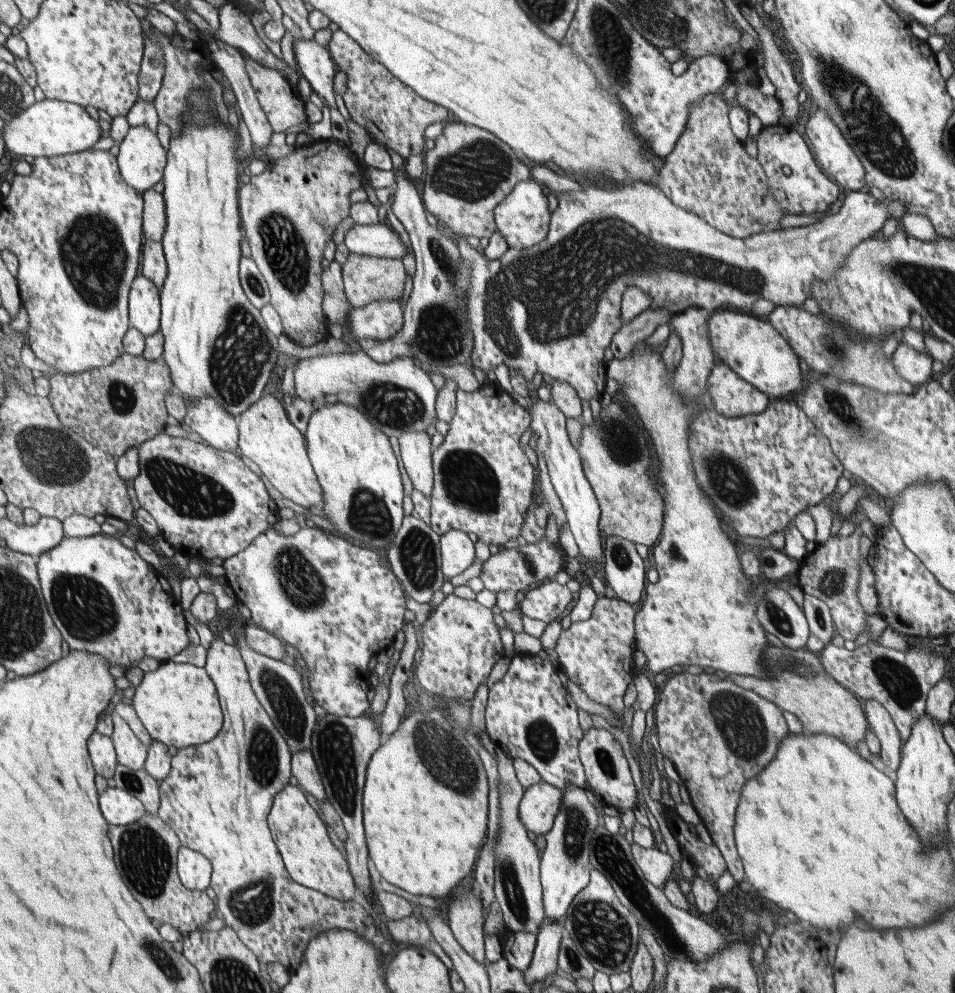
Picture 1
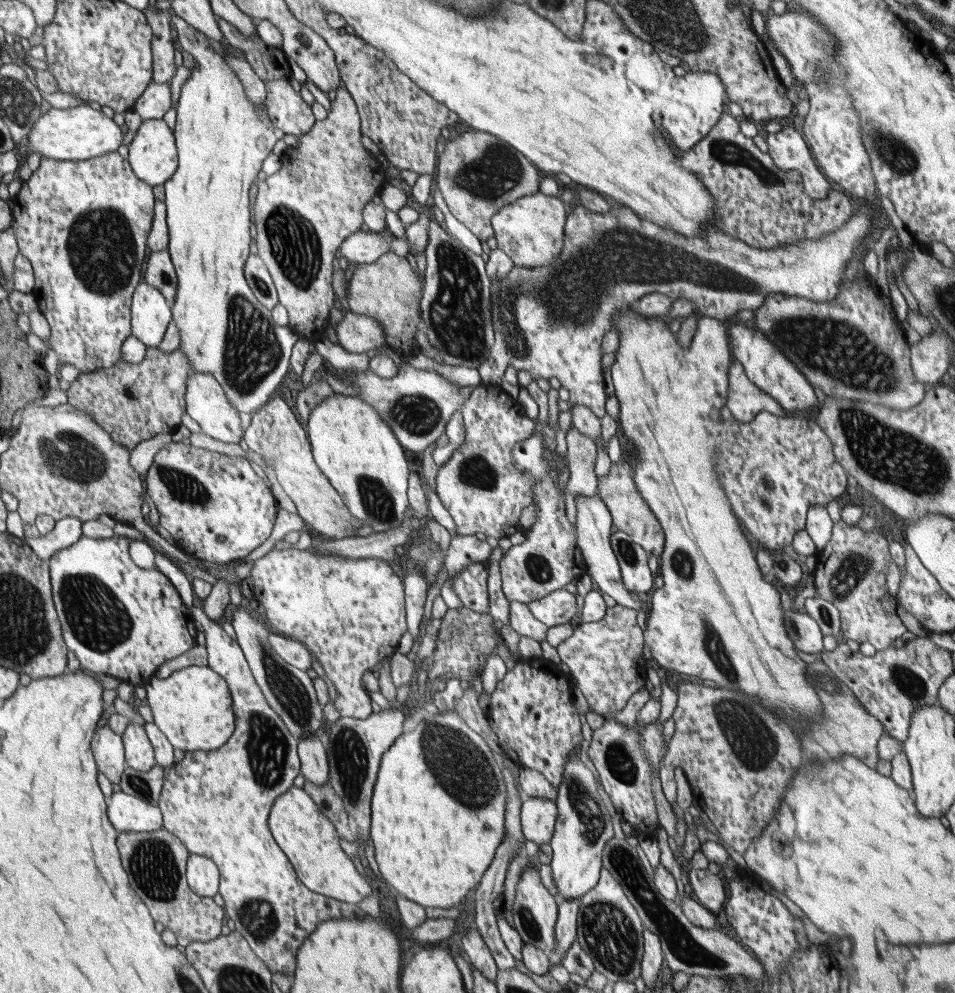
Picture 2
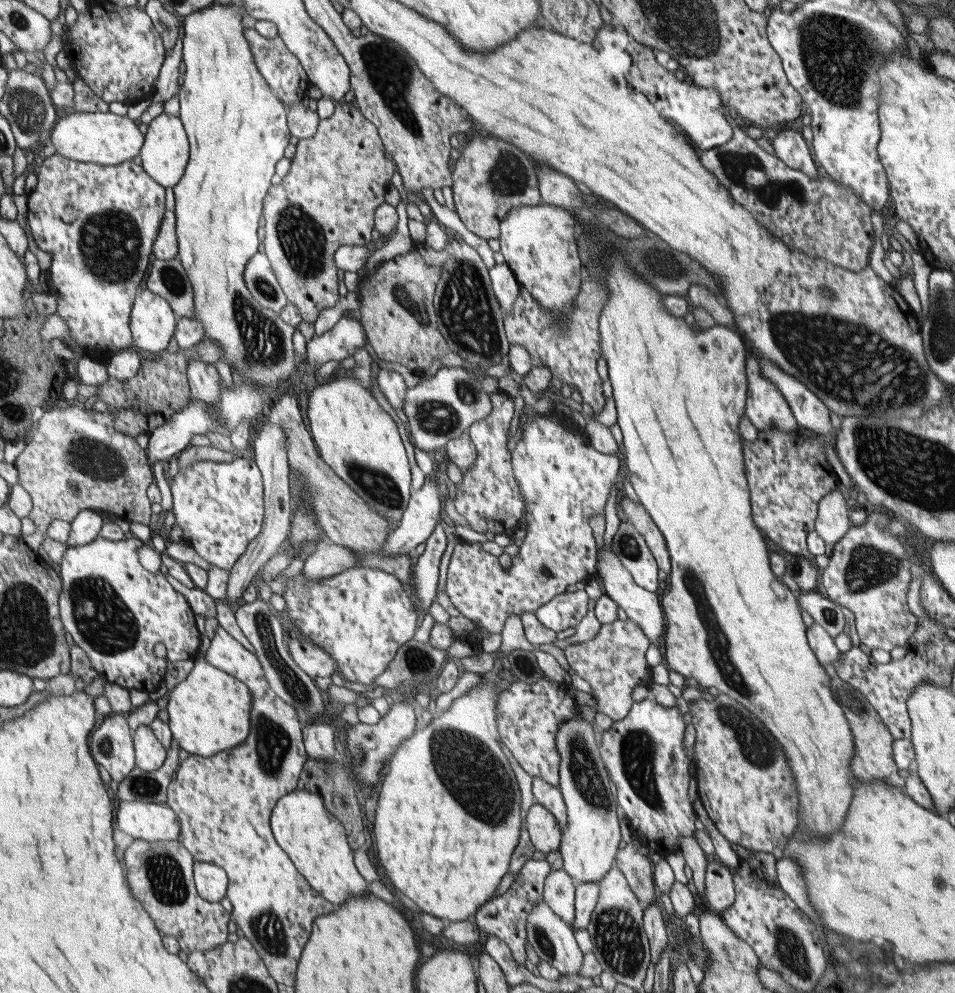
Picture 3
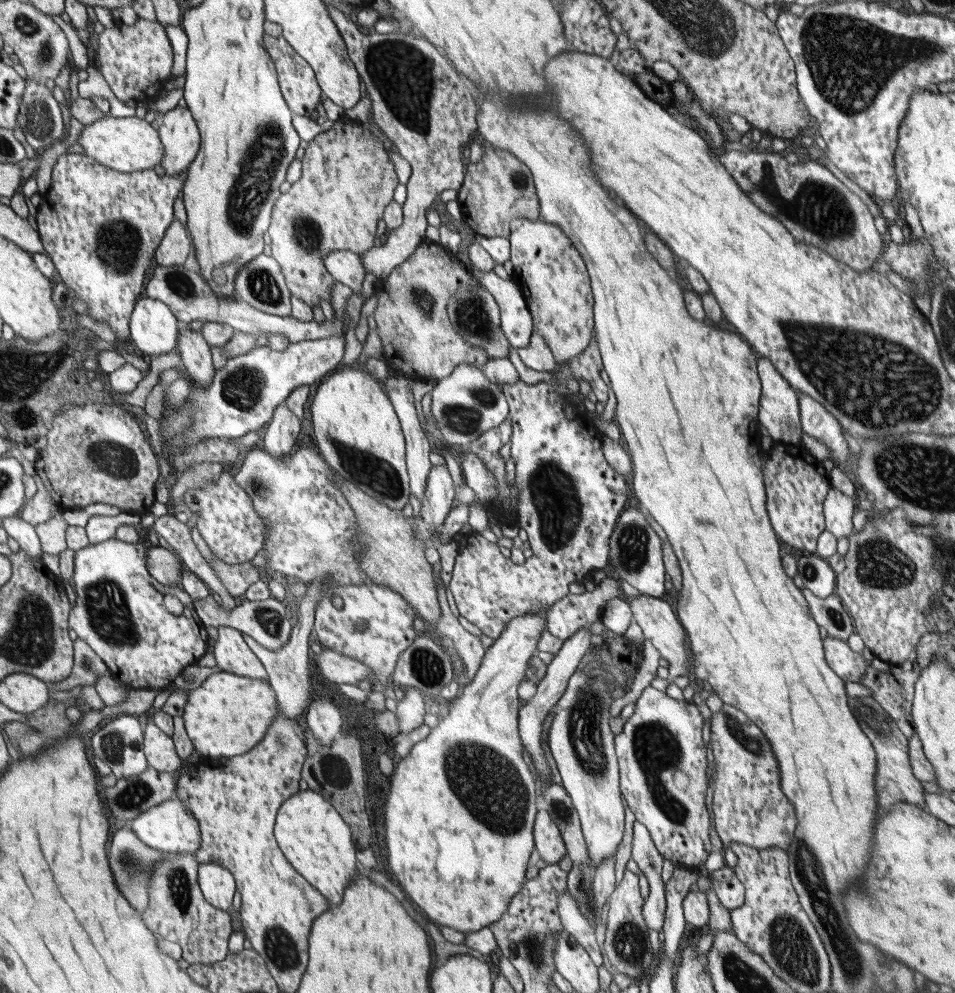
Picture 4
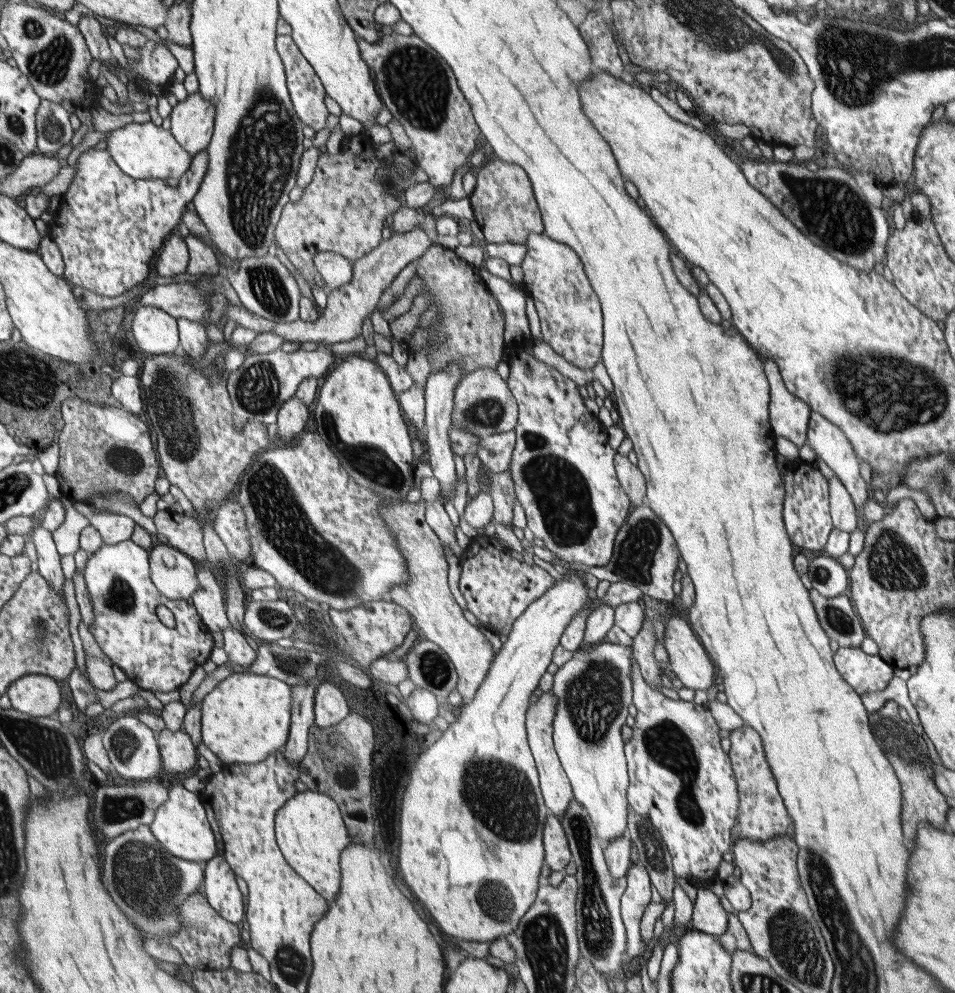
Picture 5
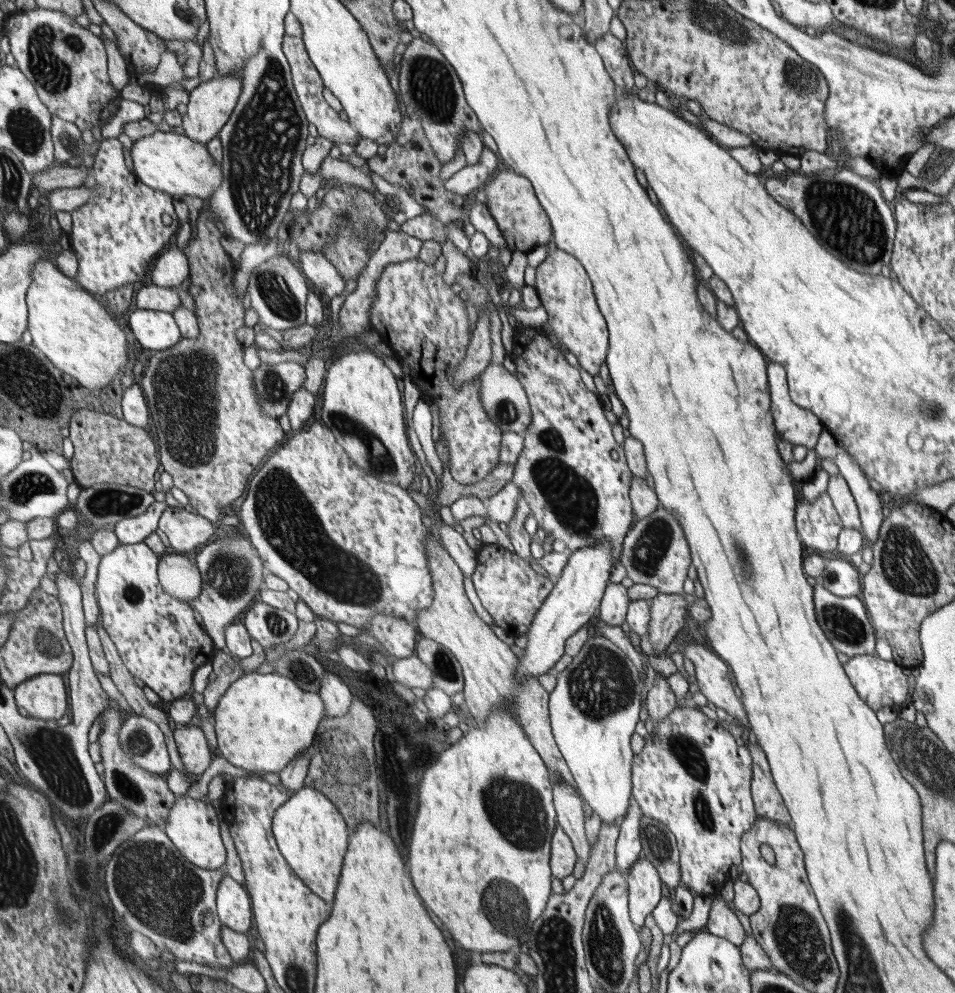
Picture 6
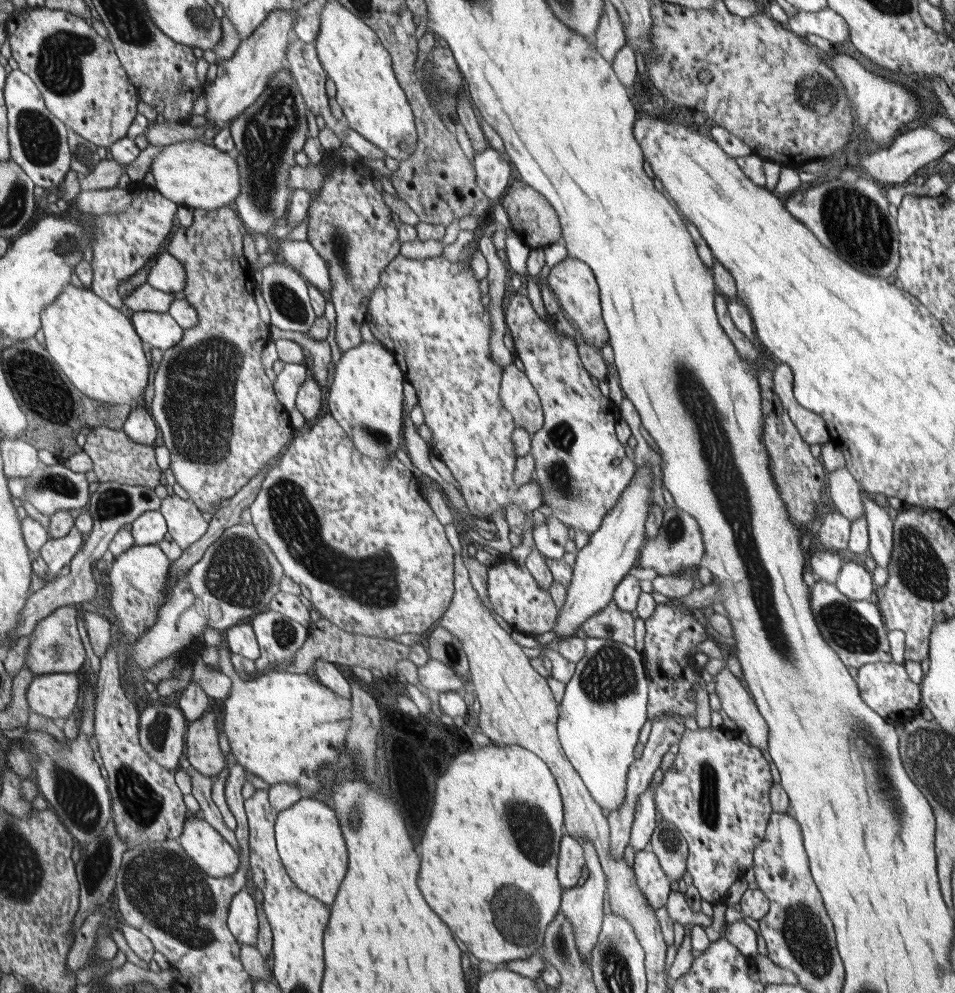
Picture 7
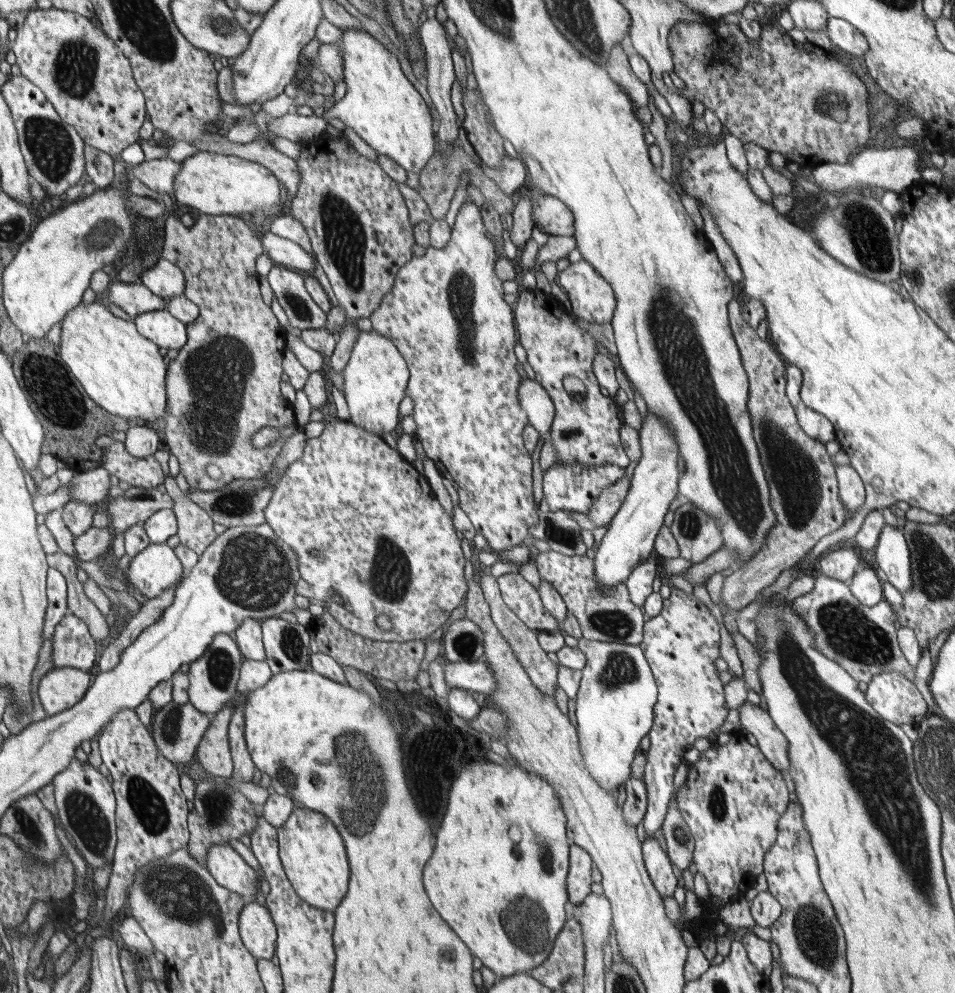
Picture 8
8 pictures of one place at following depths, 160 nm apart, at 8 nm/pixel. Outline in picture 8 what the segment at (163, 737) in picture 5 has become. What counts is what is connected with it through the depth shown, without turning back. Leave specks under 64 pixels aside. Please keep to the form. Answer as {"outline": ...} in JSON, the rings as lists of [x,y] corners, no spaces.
{"outline":[[[224,707],[220,712],[212,714],[212,725],[196,750],[196,760],[217,777],[230,777],[235,768],[230,744],[228,743],[228,724],[232,716],[232,708]]]}

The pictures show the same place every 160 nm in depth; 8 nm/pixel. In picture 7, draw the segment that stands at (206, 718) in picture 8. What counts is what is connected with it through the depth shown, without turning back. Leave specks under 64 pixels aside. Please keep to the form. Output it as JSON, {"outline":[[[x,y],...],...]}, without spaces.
{"outline":[[[148,702],[140,707],[140,746],[168,770],[176,769],[186,750],[188,718],[180,706]]]}

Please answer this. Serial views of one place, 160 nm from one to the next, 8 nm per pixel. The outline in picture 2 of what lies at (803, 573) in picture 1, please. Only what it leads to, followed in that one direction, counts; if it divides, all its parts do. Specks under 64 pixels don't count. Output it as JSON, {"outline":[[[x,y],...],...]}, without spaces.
{"outline":[[[844,521],[834,525],[831,539],[817,552],[813,571],[816,596],[831,602],[840,612],[840,628],[844,638],[858,644],[868,642],[877,651],[892,648],[897,638],[906,634],[902,620],[896,613],[887,614],[880,598],[887,596],[887,564],[893,561],[889,541],[878,530],[865,532],[857,525],[848,526]]]}

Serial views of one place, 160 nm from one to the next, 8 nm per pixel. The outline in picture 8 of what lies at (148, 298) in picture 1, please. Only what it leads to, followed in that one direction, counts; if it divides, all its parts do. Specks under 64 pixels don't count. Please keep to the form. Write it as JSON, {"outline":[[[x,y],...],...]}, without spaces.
{"outline":[[[166,308],[145,312],[132,320],[144,338],[151,339],[166,350],[180,349],[187,344],[187,324],[180,322]]]}

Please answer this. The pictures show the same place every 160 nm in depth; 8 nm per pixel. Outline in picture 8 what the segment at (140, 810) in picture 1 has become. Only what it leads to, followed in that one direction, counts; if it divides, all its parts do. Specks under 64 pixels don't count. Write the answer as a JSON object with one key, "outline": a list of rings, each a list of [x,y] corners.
{"outline":[[[213,844],[205,866],[220,886],[242,895],[246,901],[255,900],[259,876],[230,844]]]}

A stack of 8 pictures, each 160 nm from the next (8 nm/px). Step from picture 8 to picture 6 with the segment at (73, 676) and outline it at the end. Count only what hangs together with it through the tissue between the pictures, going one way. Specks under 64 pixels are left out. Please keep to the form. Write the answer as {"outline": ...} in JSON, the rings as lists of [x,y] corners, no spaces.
{"outline":[[[40,674],[13,689],[16,704],[34,718],[57,721],[68,710],[68,694],[62,675]]]}

